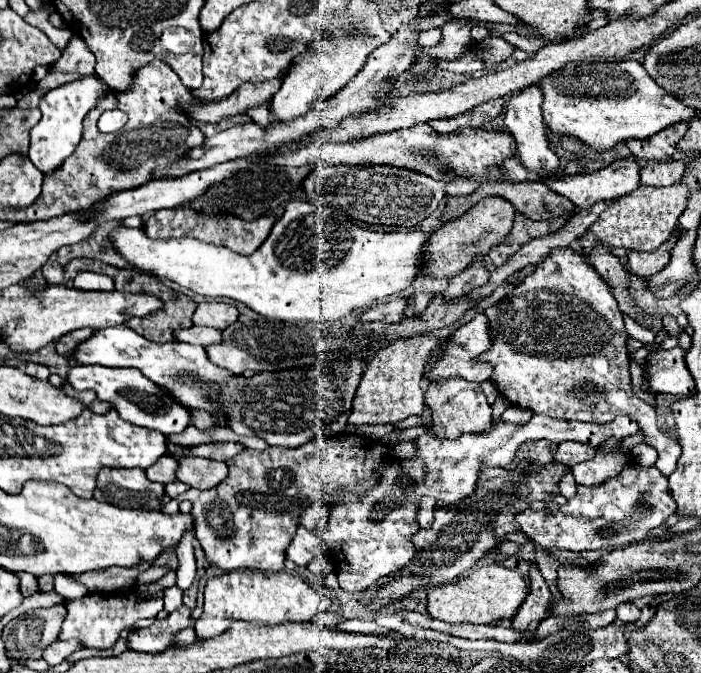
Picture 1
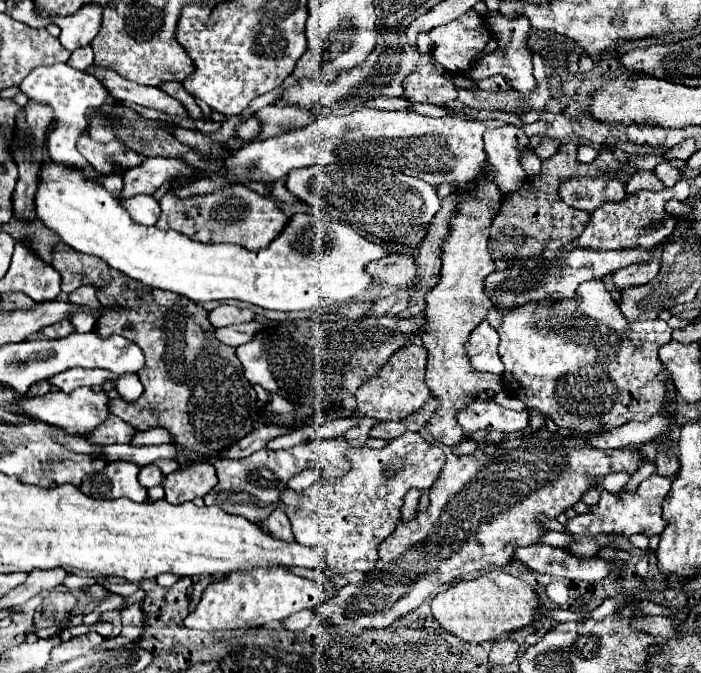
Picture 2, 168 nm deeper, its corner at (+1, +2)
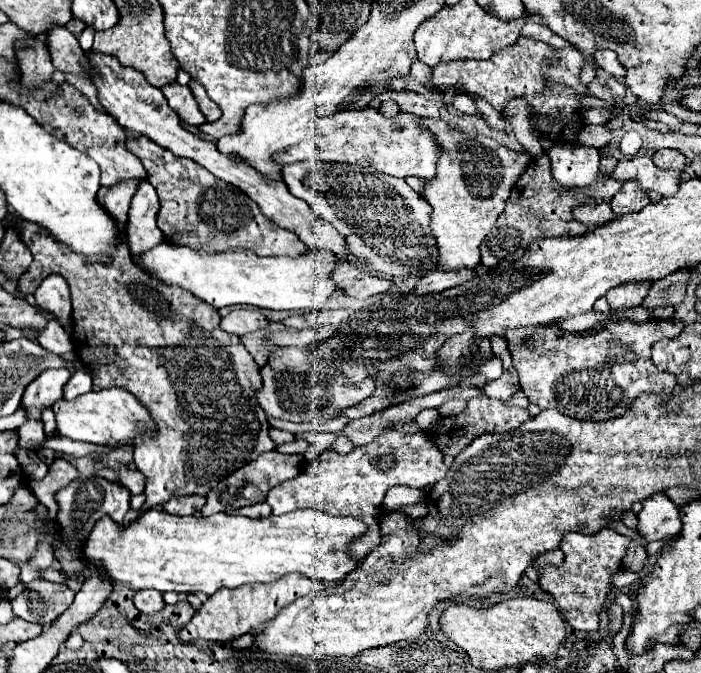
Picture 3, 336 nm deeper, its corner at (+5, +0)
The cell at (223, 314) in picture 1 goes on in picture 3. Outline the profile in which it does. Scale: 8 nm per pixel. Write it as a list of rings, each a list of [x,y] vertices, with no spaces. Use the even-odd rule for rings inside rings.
[[[236,309],[236,311],[230,311],[226,317],[222,317],[220,321],[220,329],[238,337],[258,329],[266,329],[266,325],[268,321],[258,309]]]

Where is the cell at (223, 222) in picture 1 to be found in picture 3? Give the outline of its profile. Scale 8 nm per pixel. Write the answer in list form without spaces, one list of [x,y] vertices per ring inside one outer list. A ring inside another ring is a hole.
[[[148,137],[128,141],[128,149],[140,157],[148,169],[150,185],[160,197],[158,227],[168,243],[188,245],[204,251],[228,251],[228,249],[250,249],[256,255],[300,255],[304,243],[270,223],[260,207],[240,189],[216,179],[210,171],[186,157],[176,157],[164,147],[152,143]]]

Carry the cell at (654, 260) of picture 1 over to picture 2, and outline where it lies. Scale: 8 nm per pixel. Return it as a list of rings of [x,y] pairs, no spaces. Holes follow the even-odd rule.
[[[654,261],[652,265],[630,265],[628,269],[620,269],[620,273],[612,275],[612,283],[618,291],[622,291],[626,287],[638,287],[638,285],[652,281],[656,277],[658,269],[660,269],[658,261]]]

